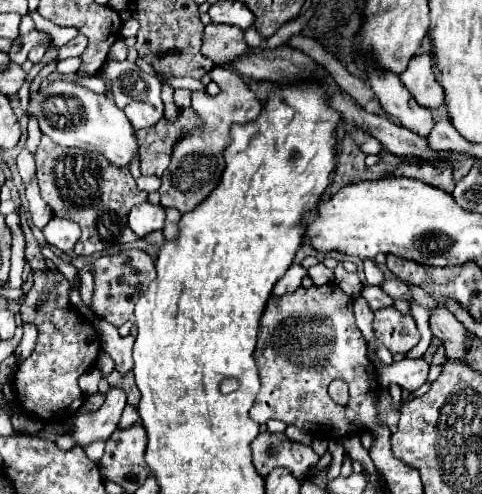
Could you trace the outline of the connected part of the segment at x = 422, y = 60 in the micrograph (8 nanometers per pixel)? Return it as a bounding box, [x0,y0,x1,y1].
[400,55,444,109]

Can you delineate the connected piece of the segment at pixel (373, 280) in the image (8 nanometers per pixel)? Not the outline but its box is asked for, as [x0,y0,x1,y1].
[364,261,384,285]

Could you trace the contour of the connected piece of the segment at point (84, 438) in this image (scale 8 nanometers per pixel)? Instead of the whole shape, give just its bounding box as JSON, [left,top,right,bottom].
[70,387,126,447]

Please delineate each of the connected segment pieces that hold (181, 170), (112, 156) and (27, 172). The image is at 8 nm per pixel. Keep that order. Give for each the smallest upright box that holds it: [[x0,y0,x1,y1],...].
[[160,66,262,213],[28,81,138,167],[18,151,36,183]]

